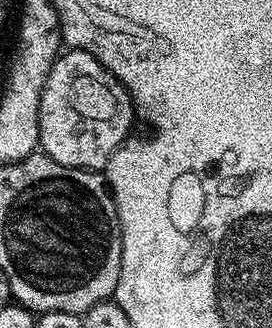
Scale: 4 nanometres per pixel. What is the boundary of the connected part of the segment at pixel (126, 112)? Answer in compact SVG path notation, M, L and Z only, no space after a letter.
M68 48L57 57L56 63L50 68L42 90L38 114L39 149L47 154L50 160L66 168L100 172L107 167L112 153L128 141L133 133L132 118L136 117L136 107L132 104L132 95L128 93L128 89L105 66L98 64L98 60L90 56L90 52Z

